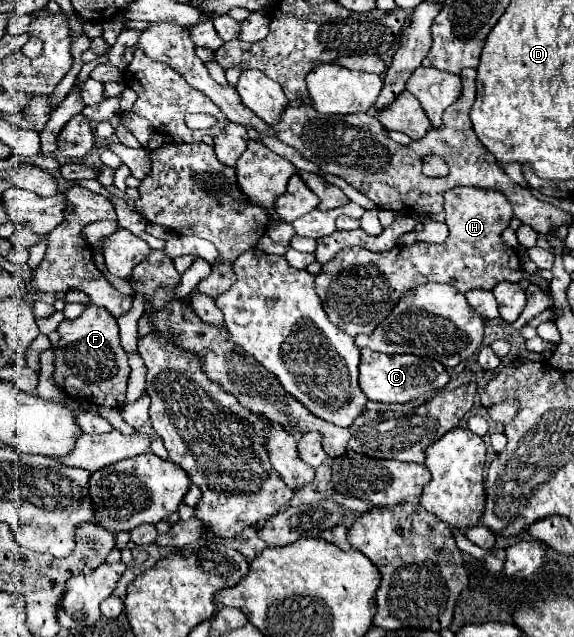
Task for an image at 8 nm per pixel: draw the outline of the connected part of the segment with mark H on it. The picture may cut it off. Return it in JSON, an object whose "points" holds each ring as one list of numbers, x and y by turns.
{"points":[[468,186,452,188,444,196,444,212,450,228,444,244,416,242,412,246,394,246,386,252,344,248,332,262,324,264,314,284,330,322,350,336,370,334,392,312,404,292,428,282,450,284,460,294,474,288,492,290,502,280,520,282,522,278,548,288,546,280,518,268,516,252,500,238,512,218,512,206,504,194]]}

